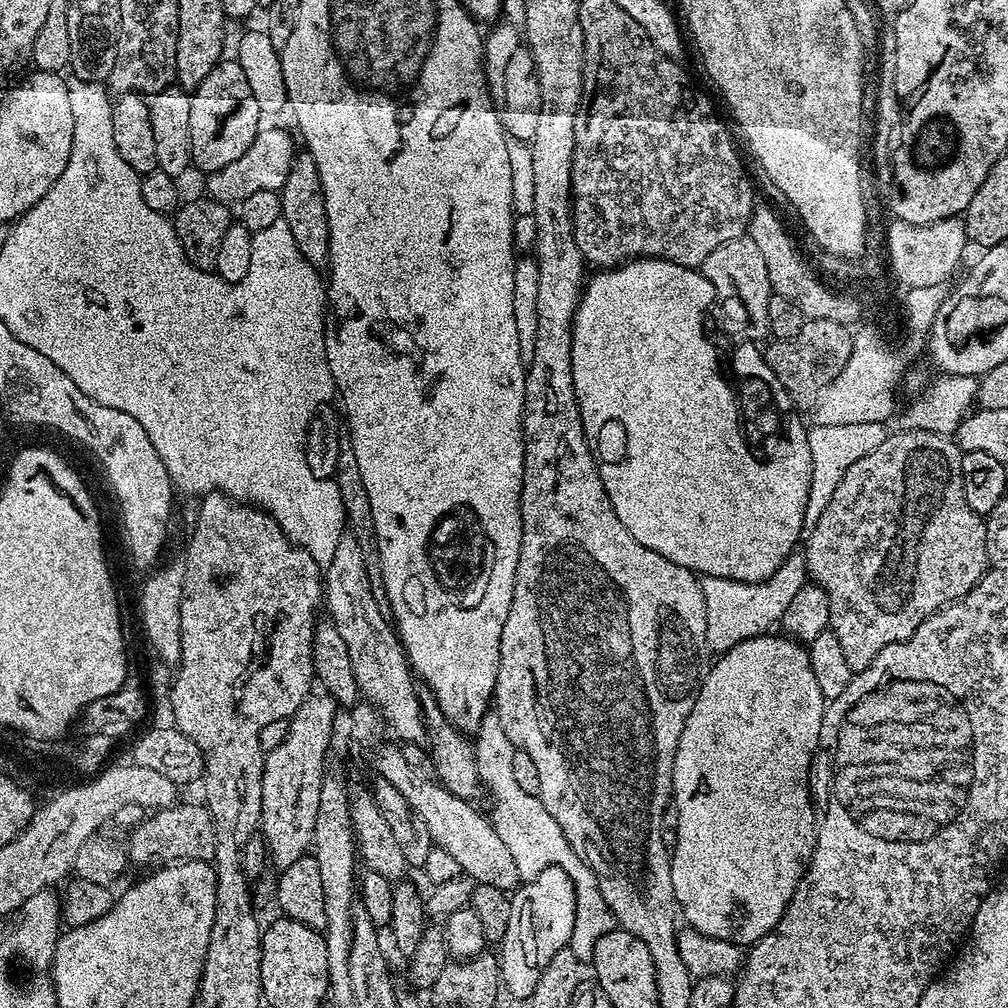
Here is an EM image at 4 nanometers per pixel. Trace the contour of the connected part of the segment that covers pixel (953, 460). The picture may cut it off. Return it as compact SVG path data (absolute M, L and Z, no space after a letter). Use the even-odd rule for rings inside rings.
M896 430L888 434L882 446L878 450L871 451L870 454L864 458L859 458L858 462L854 462L852 466L846 470L842 480L838 483L838 488L834 492L834 496L830 500L830 504L823 510L821 517L811 525L810 531L806 536L806 544L808 540L808 552L806 551L806 559L808 561L808 575L817 584L821 584L826 590L826 594L830 598L830 628L838 634L838 642L842 642L842 651L846 653L846 662L850 662L853 673L866 670L870 666L870 662L874 662L874 658L886 646L891 644L902 644L904 641L909 640L914 634L914 630L918 630L918 626L922 626L922 622L930 614L934 614L939 608L944 608L947 604L952 603L954 600L960 600L970 591L974 585L984 576L985 572L990 567L990 557L986 550L986 526L984 525L985 517L980 516L974 510L970 510L970 506L966 506L966 494L962 490L962 462L960 461L962 453L959 444L956 443L952 436L943 436L942 434L930 434L929 432L909 432L907 430Z

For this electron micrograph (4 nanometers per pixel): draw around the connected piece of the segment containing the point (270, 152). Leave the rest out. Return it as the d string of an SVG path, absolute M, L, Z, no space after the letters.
M261 127L254 142L250 142L250 150L246 150L246 154L242 154L242 158L230 162L230 166L222 166L222 170L213 172L207 177L207 195L218 201L219 204L236 206L246 198L250 198L250 194L254 194L257 190L279 192L290 174L297 155L296 144L286 129Z

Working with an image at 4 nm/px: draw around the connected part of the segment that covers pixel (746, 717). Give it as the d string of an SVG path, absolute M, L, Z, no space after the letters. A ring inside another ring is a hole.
M765 634L762 636L755 636L746 642L740 642L738 646L734 646L730 651L723 653L719 657L720 660L711 665L708 670L708 676L702 682L702 690L698 694L698 698L694 702L694 710L690 710L690 718L686 718L686 726L682 730L682 738L678 738L678 750L674 754L674 774L672 775L672 799L674 801L674 816L676 812L676 848L671 849L670 855L672 858L672 881L674 882L674 890L676 891L676 903L679 911L686 919L687 927L696 928L702 934L706 934L710 938L722 938L726 942L734 942L741 946L751 946L756 941L761 940L764 935L772 928L776 927L776 923L782 918L782 914L786 910L786 906L790 902L790 898L796 892L800 880L804 876L805 870L808 868L808 863L812 860L814 854L814 846L816 845L816 817L818 815L817 809L814 807L814 793L810 787L810 777L812 772L812 759L818 756L818 749L821 747L820 731L822 730L822 718L824 717L824 710L826 701L822 690L818 688L818 678L814 676L814 670L810 664L808 657L808 649L803 643L797 642L787 635L779 634Z

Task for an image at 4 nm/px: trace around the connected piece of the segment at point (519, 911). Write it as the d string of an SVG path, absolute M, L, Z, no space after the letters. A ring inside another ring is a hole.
M544 868L542 874L521 883L511 901L510 930L506 930L506 938L498 945L500 979L507 993L509 990L514 997L528 1000L538 986L538 978L542 978L542 970L550 966L550 958L571 945L576 918L574 882L566 870Z

